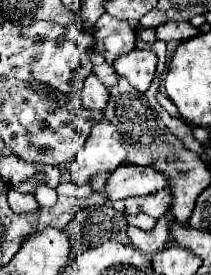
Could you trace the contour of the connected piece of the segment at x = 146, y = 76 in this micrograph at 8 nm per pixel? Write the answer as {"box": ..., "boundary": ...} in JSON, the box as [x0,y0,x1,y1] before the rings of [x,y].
{"box":[113,49,157,93],"boundary":[[[133,49],[131,55],[123,55],[113,63],[113,69],[119,77],[125,77],[137,91],[145,93],[153,81],[157,67],[157,55],[153,51]]]}

